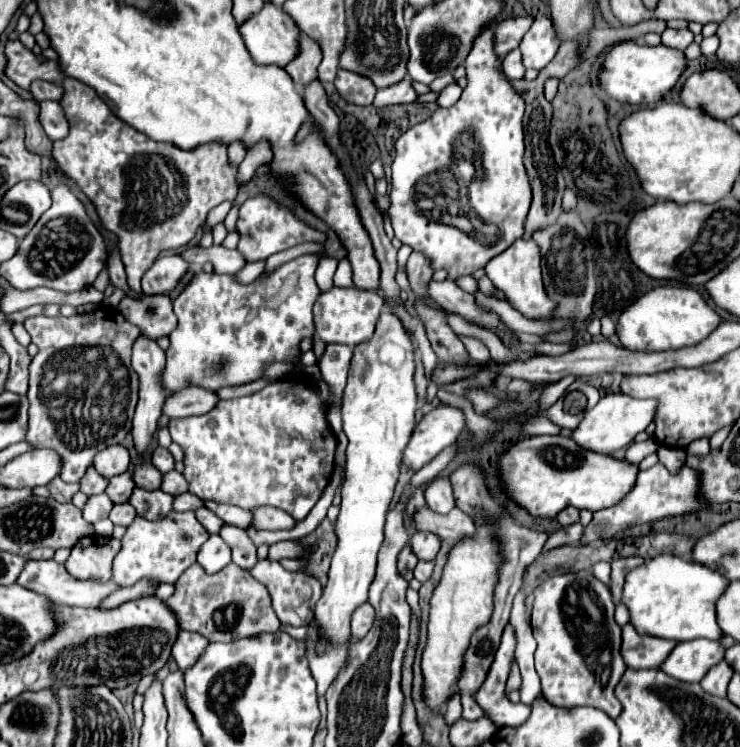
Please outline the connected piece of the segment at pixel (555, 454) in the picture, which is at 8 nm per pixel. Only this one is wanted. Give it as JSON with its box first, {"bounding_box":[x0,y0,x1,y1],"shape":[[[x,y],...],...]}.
{"bounding_box":[500,435,638,517],"shape":[[[562,435],[520,439],[500,457],[500,473],[508,495],[534,517],[556,517],[568,505],[588,511],[618,505],[634,489],[638,471],[636,463],[584,449]]]}

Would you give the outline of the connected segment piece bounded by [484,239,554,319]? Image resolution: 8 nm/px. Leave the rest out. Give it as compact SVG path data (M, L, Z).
M526 239L514 241L504 253L492 257L484 267L484 271L488 279L494 283L494 287L502 289L508 297L508 303L524 317L546 319L554 309L554 301L548 301L548 295L544 293L542 275L540 275L540 251L534 241L526 241Z

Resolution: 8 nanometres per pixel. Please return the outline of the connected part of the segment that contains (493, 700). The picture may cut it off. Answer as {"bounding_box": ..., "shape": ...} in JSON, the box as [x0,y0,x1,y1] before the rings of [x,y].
{"bounding_box":[476,623,532,727],"shape":[[[508,623],[502,635],[502,643],[496,651],[492,669],[488,671],[488,681],[480,687],[480,693],[476,693],[476,701],[480,701],[480,707],[486,709],[486,715],[494,721],[496,727],[518,727],[526,723],[532,713],[530,705],[510,703],[504,693],[506,679],[514,663],[514,651],[516,651],[516,631]]]}

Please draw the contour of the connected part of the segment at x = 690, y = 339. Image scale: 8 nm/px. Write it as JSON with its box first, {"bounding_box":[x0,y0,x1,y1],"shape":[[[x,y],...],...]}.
{"bounding_box":[618,287,722,351],"shape":[[[656,287],[620,315],[618,337],[632,351],[670,351],[698,345],[720,323],[722,317],[706,303],[700,291],[692,287]]]}

